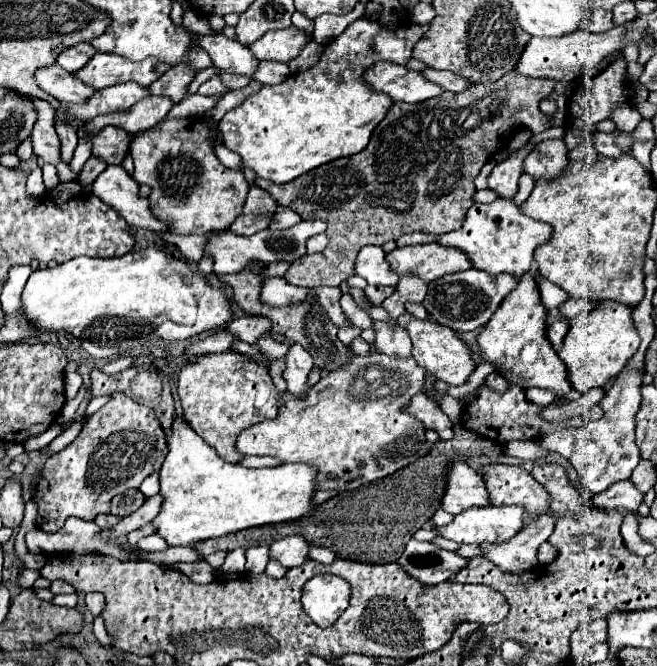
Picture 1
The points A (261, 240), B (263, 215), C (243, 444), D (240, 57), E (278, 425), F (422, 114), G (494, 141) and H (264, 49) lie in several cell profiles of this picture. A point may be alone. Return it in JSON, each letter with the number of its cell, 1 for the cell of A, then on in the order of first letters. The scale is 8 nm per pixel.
{"A":1,"B":2,"C":3,"D":4,"E":3,"F":5,"G":5,"H":6}

